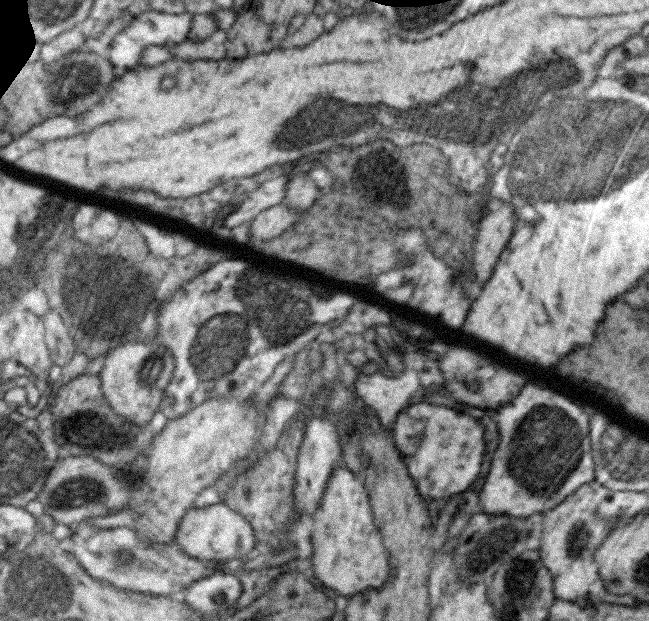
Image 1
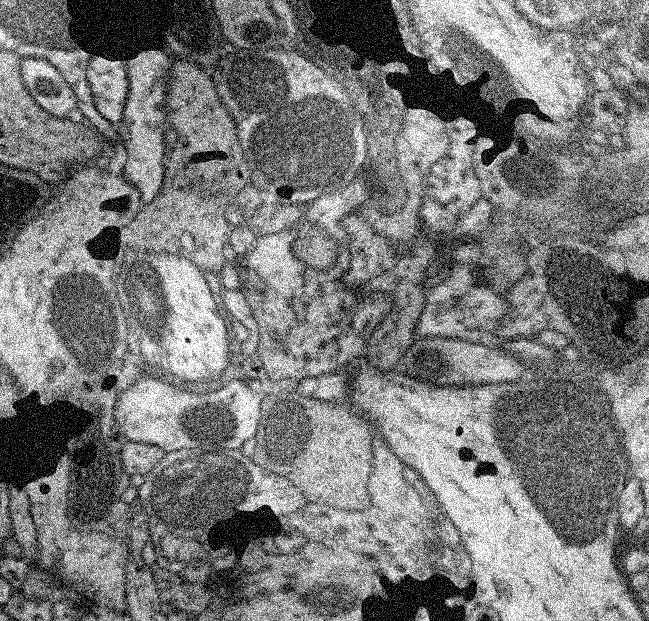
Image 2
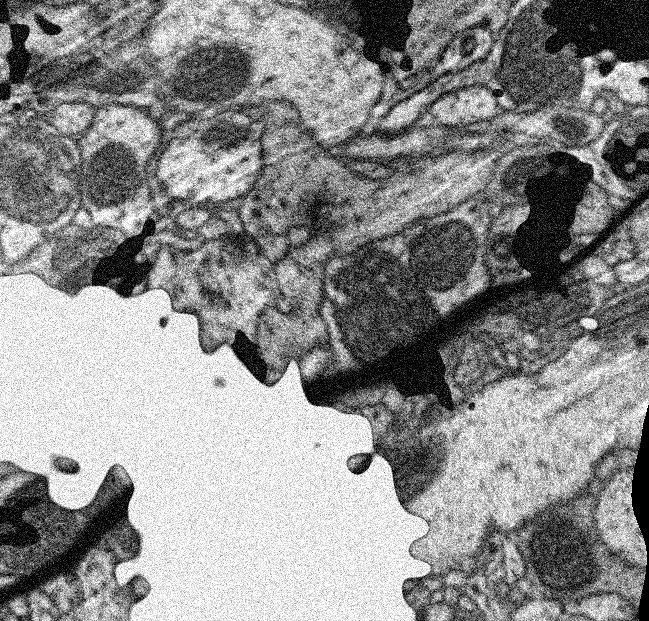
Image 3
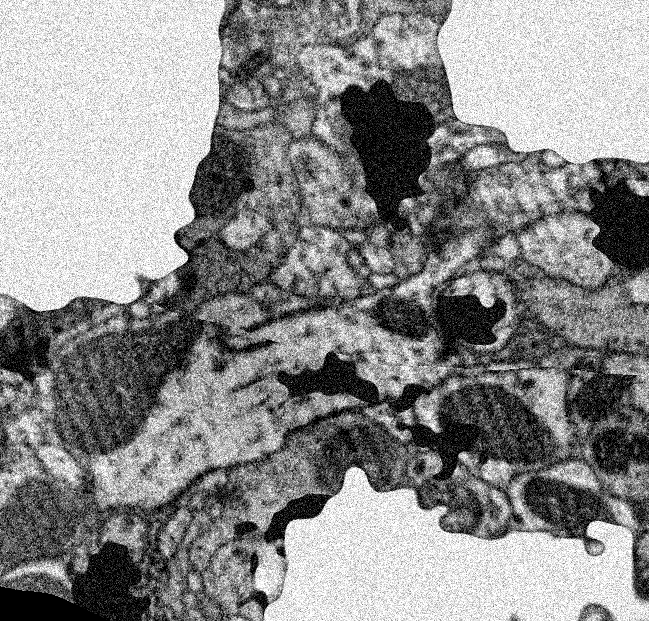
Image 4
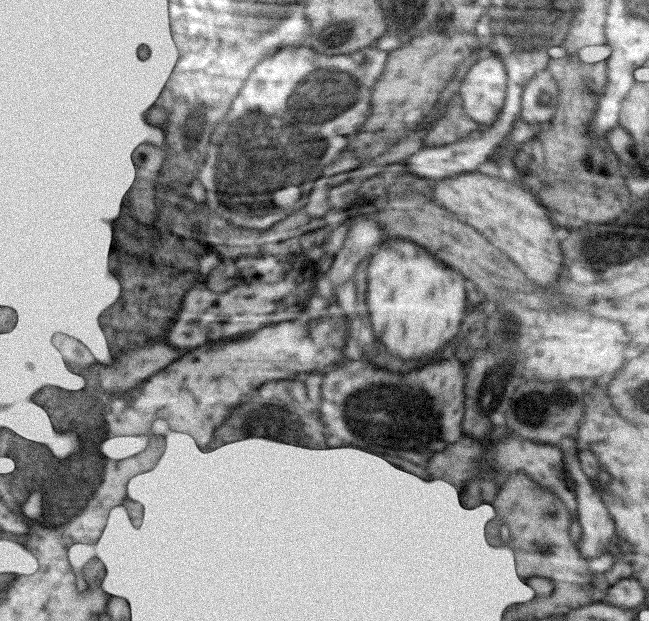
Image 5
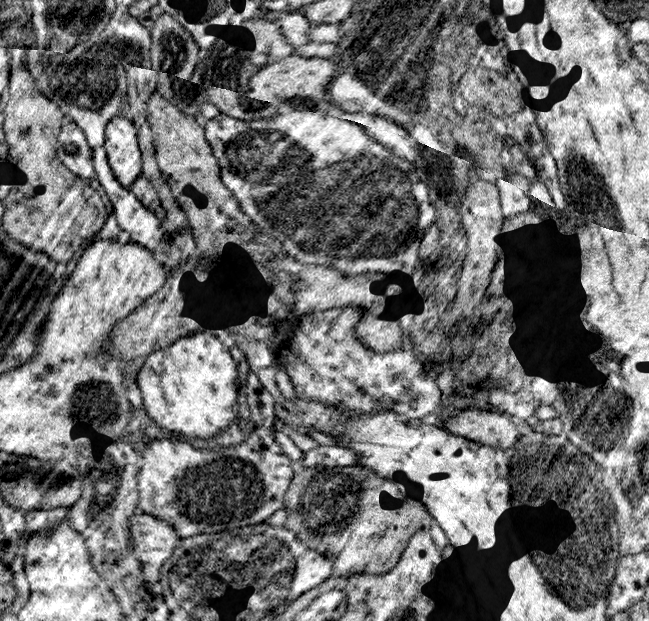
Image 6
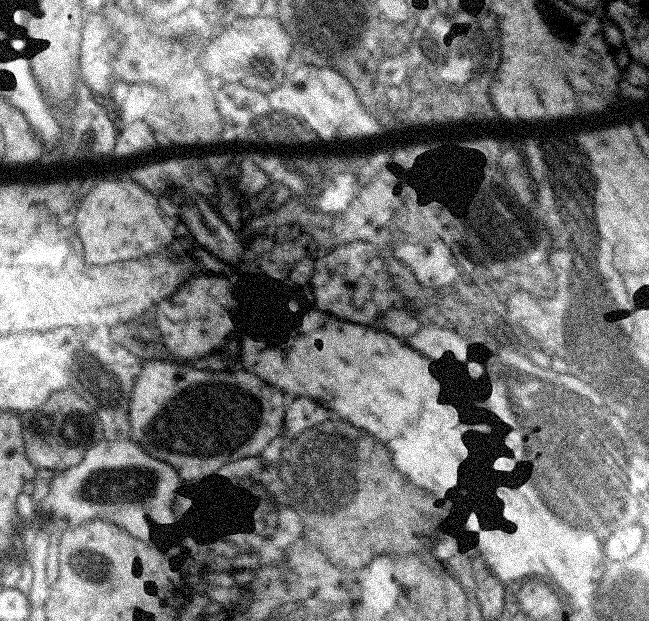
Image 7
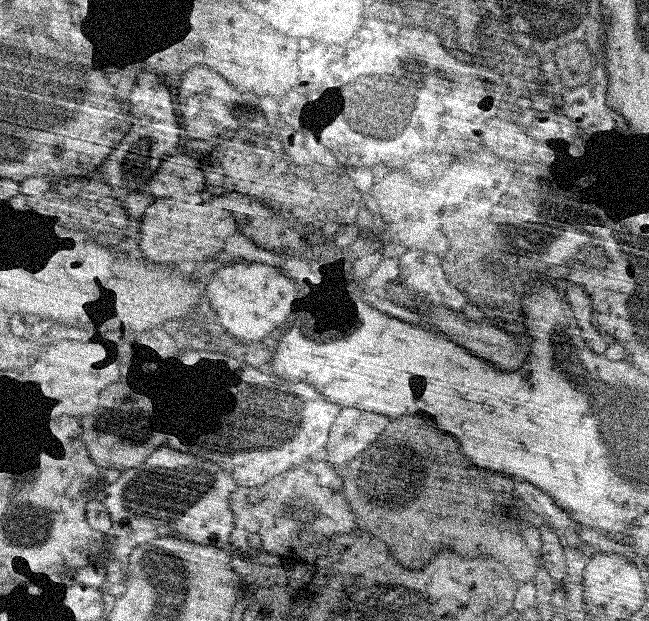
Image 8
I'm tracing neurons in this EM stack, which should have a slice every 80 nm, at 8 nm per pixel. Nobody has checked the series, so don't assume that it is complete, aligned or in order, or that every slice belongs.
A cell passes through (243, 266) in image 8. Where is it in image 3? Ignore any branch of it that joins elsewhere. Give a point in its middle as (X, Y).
(210, 159)

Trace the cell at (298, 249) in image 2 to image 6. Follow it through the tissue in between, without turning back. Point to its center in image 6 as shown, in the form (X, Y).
(319, 289)

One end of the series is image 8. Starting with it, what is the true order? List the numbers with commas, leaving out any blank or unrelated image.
8, 4, 7, 1, 5, 6, 3, 2

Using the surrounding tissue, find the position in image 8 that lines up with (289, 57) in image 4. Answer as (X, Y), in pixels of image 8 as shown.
(520, 84)

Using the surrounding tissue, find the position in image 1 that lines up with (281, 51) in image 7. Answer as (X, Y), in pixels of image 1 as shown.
(133, 351)

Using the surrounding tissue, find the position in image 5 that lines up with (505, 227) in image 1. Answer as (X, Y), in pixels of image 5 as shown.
(132, 377)

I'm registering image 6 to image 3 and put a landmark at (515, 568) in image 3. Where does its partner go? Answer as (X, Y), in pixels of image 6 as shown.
(644, 28)

